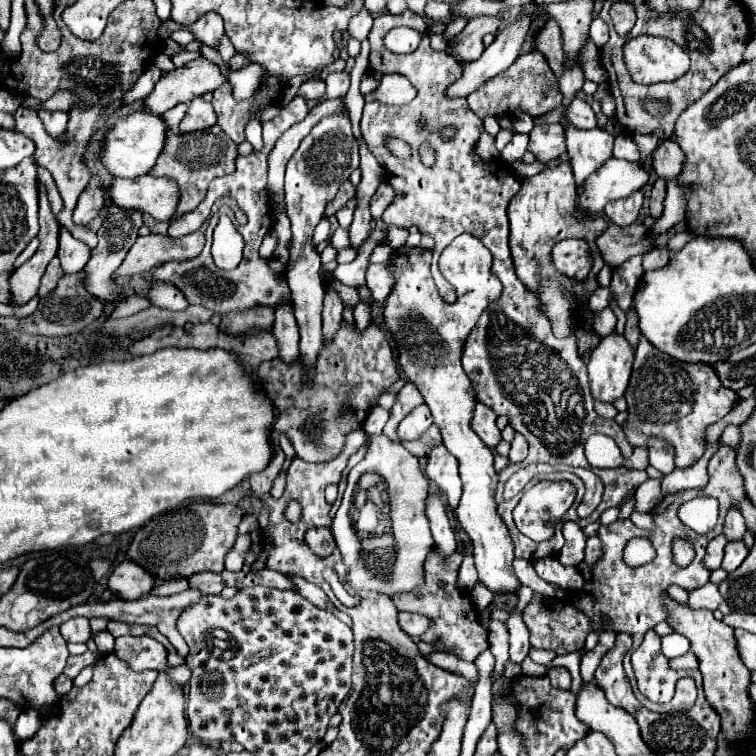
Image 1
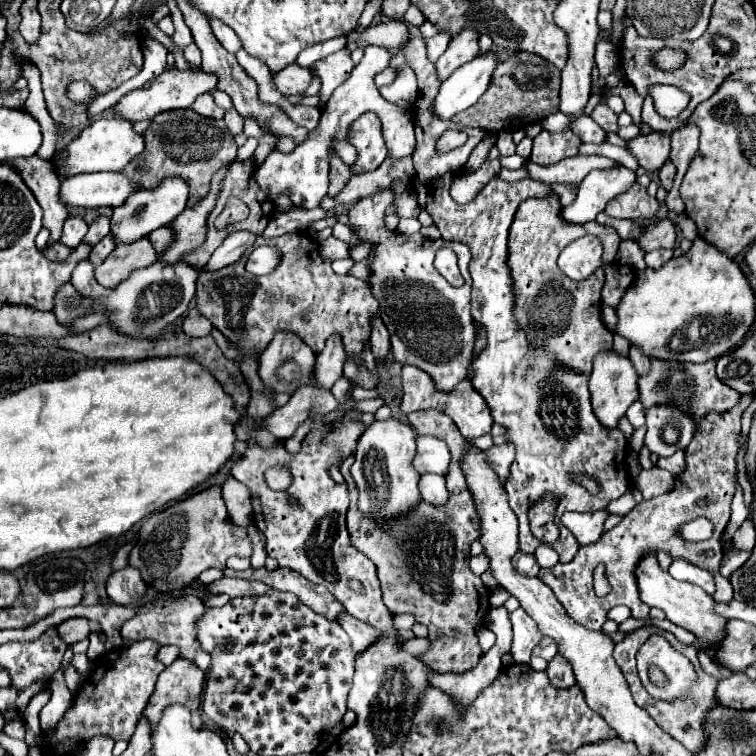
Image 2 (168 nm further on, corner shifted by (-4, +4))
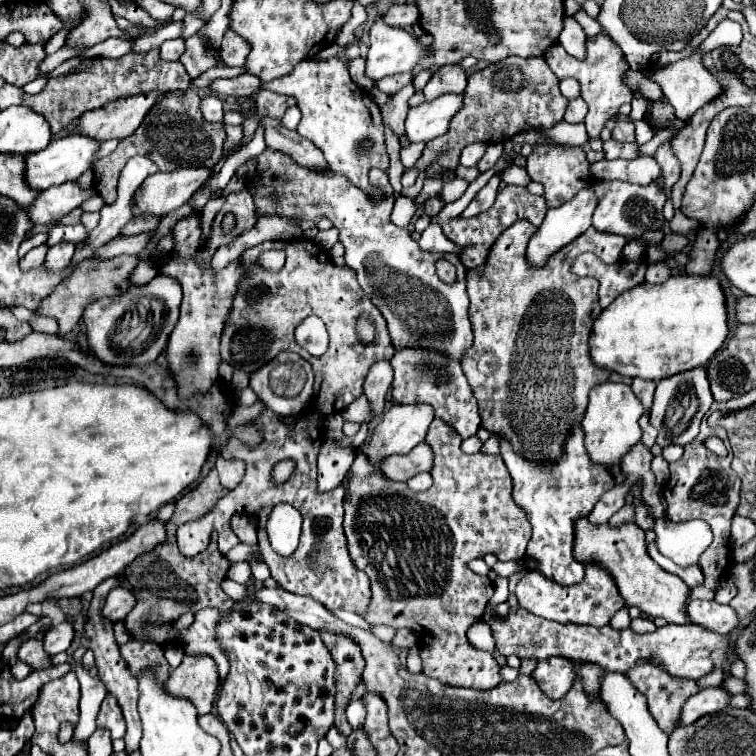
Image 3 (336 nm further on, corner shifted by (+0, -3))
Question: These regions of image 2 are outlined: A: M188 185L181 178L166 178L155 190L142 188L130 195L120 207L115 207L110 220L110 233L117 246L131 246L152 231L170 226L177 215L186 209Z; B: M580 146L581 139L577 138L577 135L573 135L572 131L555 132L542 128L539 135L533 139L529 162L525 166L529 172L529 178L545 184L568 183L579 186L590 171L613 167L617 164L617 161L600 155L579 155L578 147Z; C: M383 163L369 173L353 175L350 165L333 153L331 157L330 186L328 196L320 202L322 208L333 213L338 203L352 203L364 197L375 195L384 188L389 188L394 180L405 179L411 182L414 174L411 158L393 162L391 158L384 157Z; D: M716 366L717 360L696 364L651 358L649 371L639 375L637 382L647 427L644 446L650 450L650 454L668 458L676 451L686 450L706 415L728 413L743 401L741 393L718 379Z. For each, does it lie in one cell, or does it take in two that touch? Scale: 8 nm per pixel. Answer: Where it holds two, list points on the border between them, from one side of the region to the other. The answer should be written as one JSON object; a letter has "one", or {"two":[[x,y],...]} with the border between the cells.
{"A":"one","B":{"two":[[577,154],[561,158],[551,164],[529,162]]},"C":{"two":[[353,175],[337,195],[334,197],[328,196]]},"D":{"two":[[645,410],[652,406],[670,405],[682,410],[692,420],[696,430]]}}

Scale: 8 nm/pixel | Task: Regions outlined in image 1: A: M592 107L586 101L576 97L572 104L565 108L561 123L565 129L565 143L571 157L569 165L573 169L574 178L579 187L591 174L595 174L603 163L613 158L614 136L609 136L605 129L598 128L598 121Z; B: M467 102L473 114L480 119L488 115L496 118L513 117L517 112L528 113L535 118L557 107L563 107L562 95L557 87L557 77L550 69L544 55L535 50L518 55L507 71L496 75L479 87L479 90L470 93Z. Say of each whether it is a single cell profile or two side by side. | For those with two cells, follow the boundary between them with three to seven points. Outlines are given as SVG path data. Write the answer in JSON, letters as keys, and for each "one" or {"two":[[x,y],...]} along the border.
{"A":{"two":[[562,123],[567,121],[579,128],[597,128]]},"B":"one"}

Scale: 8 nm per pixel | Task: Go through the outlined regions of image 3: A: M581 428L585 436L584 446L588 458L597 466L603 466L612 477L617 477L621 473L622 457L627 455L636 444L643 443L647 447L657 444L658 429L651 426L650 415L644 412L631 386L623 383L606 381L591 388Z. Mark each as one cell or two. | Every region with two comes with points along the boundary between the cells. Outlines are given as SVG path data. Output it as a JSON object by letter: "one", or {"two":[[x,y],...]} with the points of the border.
{"A":{"two":[[643,411],[638,420],[642,433],[640,442]]}}

